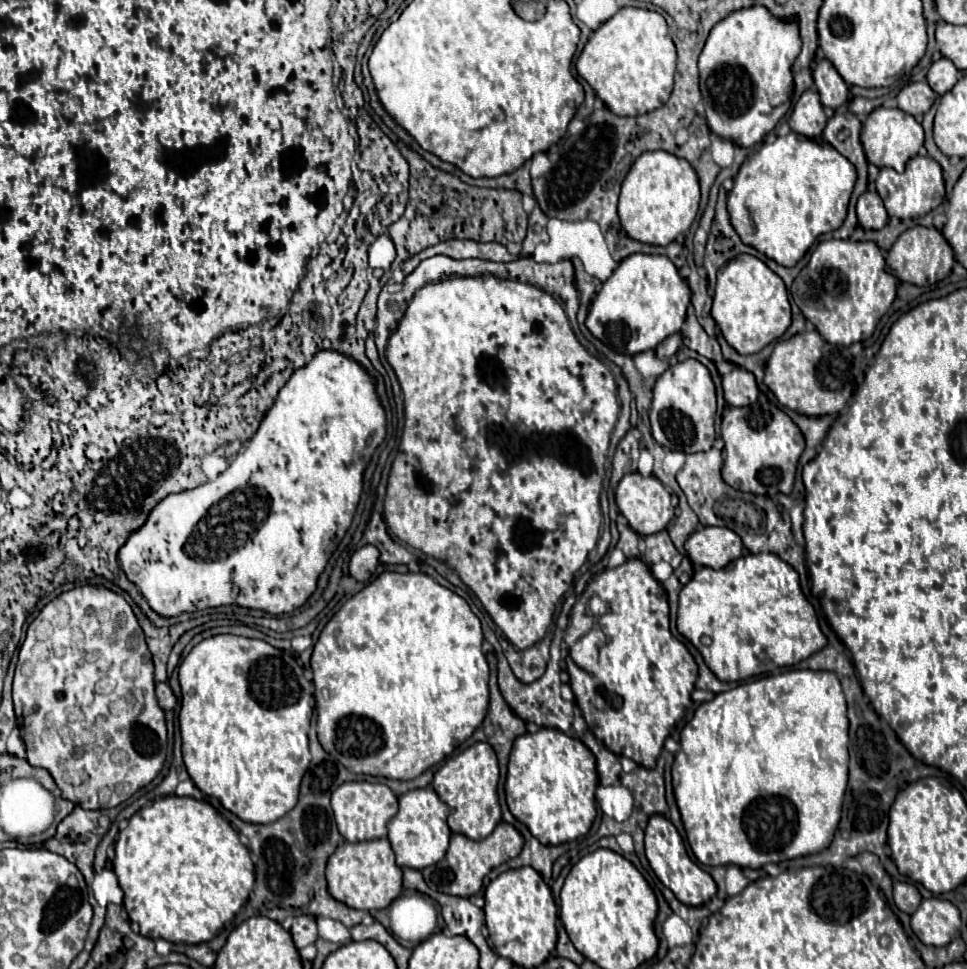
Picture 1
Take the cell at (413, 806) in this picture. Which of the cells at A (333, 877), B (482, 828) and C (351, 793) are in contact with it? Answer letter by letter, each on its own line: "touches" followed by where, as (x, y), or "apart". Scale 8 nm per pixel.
A: touches (393, 854)
B: touches (447, 806)
C: touches (392, 816)

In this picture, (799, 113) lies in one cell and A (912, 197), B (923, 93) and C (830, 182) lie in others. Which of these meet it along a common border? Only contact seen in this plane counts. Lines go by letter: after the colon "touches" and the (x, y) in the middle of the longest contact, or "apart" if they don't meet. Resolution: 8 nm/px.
A: apart
B: apart
C: touches (806, 136)

